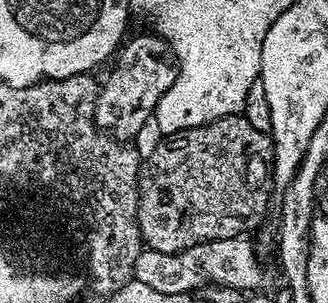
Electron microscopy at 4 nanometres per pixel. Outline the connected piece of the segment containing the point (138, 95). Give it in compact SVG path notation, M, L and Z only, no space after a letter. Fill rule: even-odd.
M159 35L152 37L136 37L125 40L121 44L114 60L108 78L99 86L100 94L96 100L96 126L127 142L128 137L136 137L144 124L153 120L158 99L170 91L176 78L176 56L168 42ZM116 61L116 62L115 62Z

